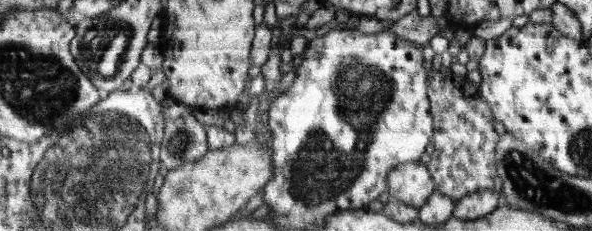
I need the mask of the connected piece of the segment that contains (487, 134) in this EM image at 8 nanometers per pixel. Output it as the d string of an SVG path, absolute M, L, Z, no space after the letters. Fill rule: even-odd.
M437 72L429 80L429 100L432 102L435 138L434 151L428 167L437 190L454 200L482 190L495 190L503 197L502 178L497 170L497 147L501 136L496 133L496 120L490 103L486 102L480 84L472 83L465 76L451 74L450 77Z

